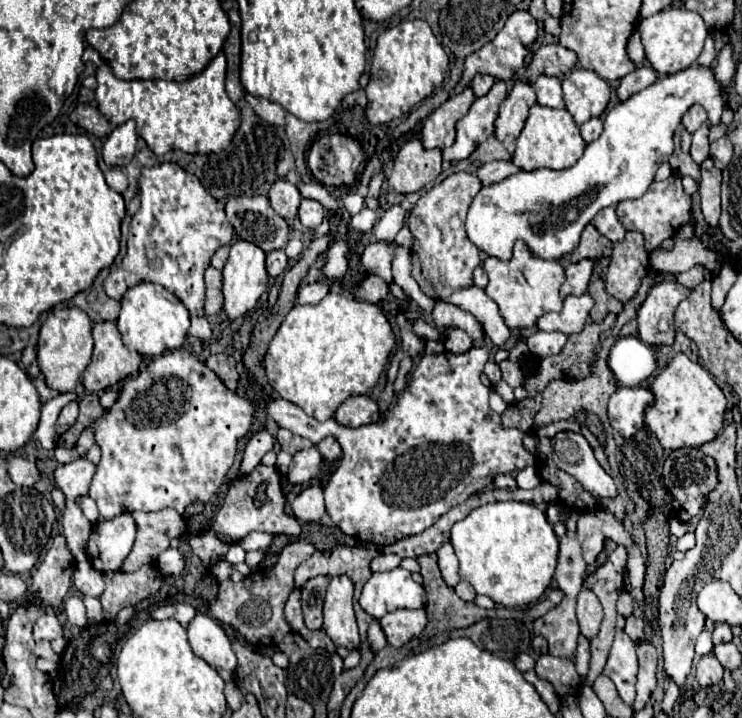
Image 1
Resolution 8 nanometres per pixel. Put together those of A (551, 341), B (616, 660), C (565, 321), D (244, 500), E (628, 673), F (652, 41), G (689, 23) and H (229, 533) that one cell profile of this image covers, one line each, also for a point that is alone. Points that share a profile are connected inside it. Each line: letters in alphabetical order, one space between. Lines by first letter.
A
B E
C
D H
F G

